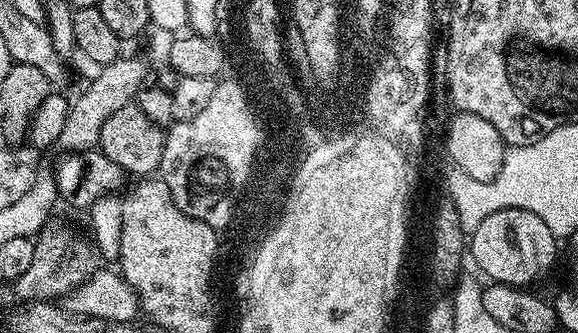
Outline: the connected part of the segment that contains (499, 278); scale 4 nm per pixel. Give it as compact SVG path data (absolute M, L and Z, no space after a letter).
M504 209L483 218L481 225L470 233L470 260L473 260L489 277L489 281L497 284L515 284L517 286L532 286L539 276L544 276L552 268L556 260L557 233L542 222L542 218L524 209Z

